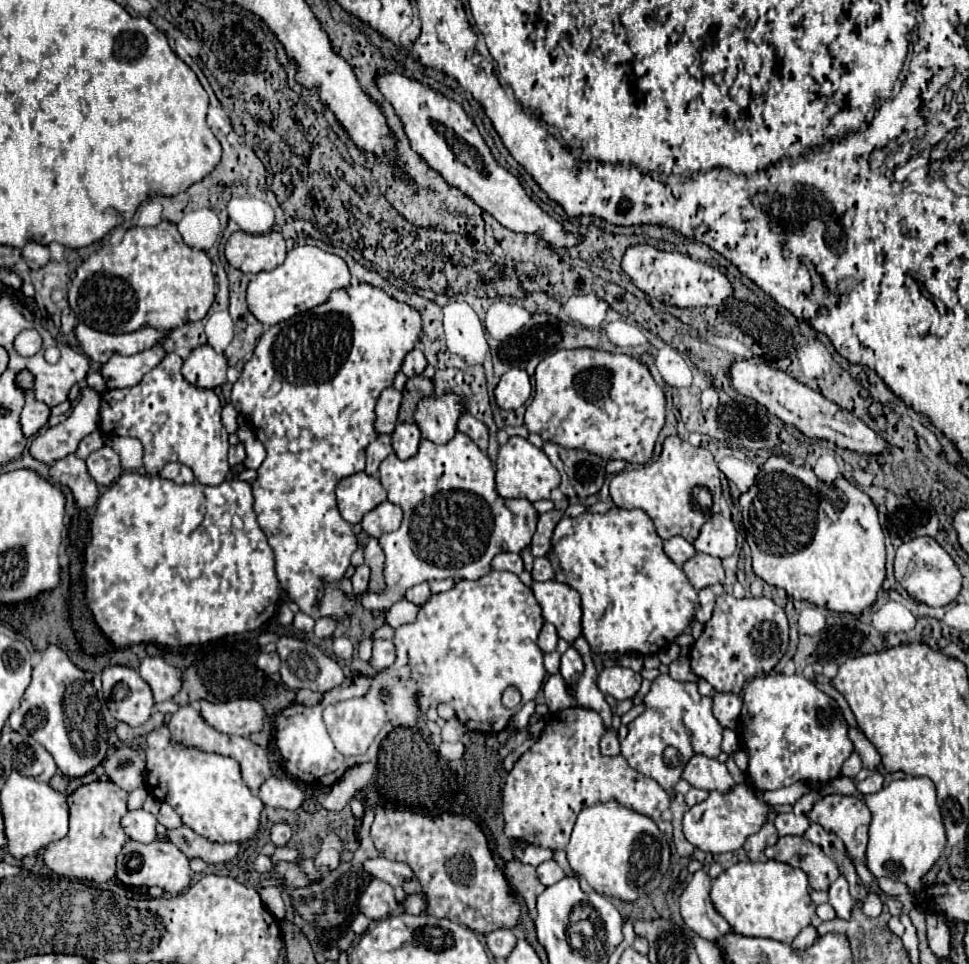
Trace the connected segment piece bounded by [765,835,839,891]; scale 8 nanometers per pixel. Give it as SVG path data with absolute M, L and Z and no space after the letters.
M779 837L775 845L765 849L765 857L803 869L813 889L825 891L839 877L837 863L803 837Z

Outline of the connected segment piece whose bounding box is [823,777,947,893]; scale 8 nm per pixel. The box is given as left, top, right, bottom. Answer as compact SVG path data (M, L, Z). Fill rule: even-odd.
M837 777L823 787L825 793L843 793L865 799L873 813L869 827L869 845L865 855L865 865L873 877L887 877L909 885L913 893L921 891L923 875L939 861L945 849L945 827L941 811L935 799L935 785L927 777L905 777L883 787L875 795L861 795L855 789L855 781L849 777Z

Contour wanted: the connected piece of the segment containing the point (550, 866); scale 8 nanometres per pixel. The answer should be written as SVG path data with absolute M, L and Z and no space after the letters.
M551 859L551 861L545 861L545 863L541 863L541 865L537 867L537 877L539 877L539 881L541 881L545 887L549 887L549 885L557 883L559 879L563 879L565 873L563 873L563 869Z

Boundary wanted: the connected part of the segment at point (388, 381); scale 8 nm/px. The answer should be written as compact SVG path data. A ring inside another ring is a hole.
M349 285L333 291L327 303L269 327L233 385L233 407L249 417L255 437L267 449L267 457L257 469L257 479L251 483L257 523L275 551L275 571L281 587L313 619L333 615L341 621L355 609L355 597L347 599L339 583L357 549L357 537L351 523L337 509L335 487L339 479L365 469L365 449L377 439L373 425L375 403L381 391L393 385L395 375L401 371L403 355L415 349L419 333L421 315L413 307L391 299L373 285ZM317 591L323 591L321 601L317 601Z

